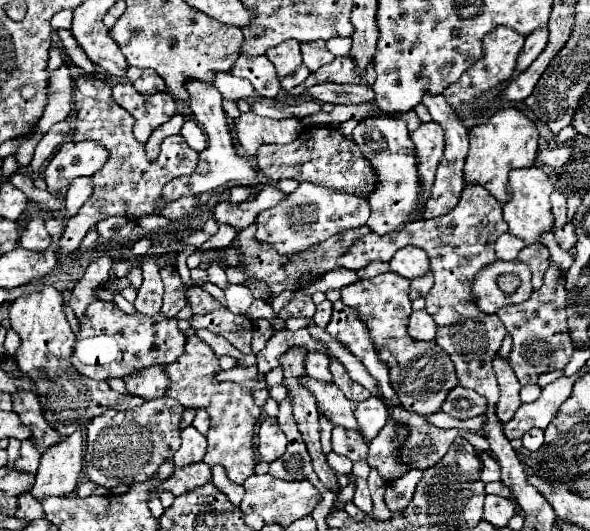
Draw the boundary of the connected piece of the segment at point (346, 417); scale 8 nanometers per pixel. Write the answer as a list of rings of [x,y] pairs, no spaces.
[[[298,377],[298,381],[300,381],[300,385],[304,385],[316,397],[318,411],[332,425],[340,425],[344,429],[356,431],[356,417],[354,417],[354,409],[358,405],[356,401],[346,399],[344,393],[340,393],[340,389],[332,383],[316,381],[312,377]]]

